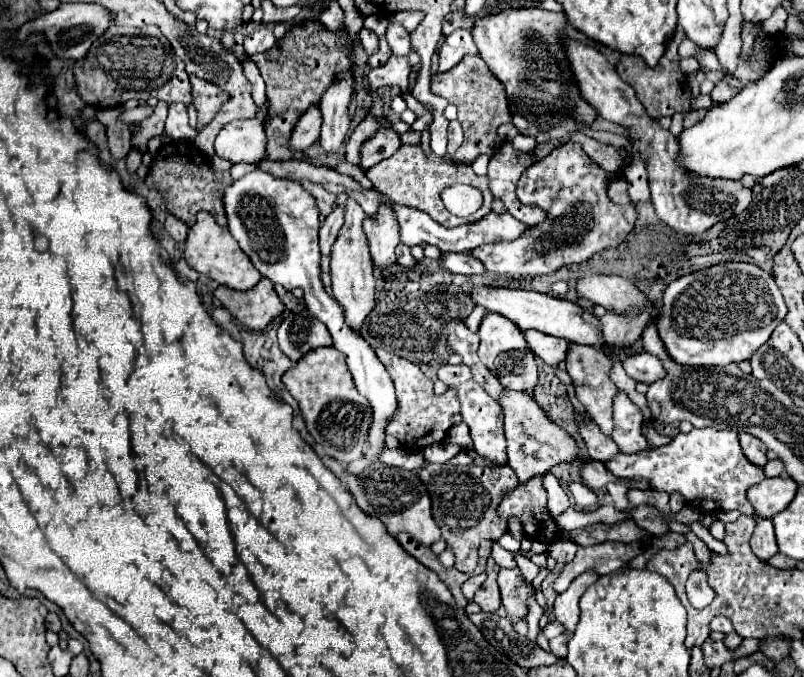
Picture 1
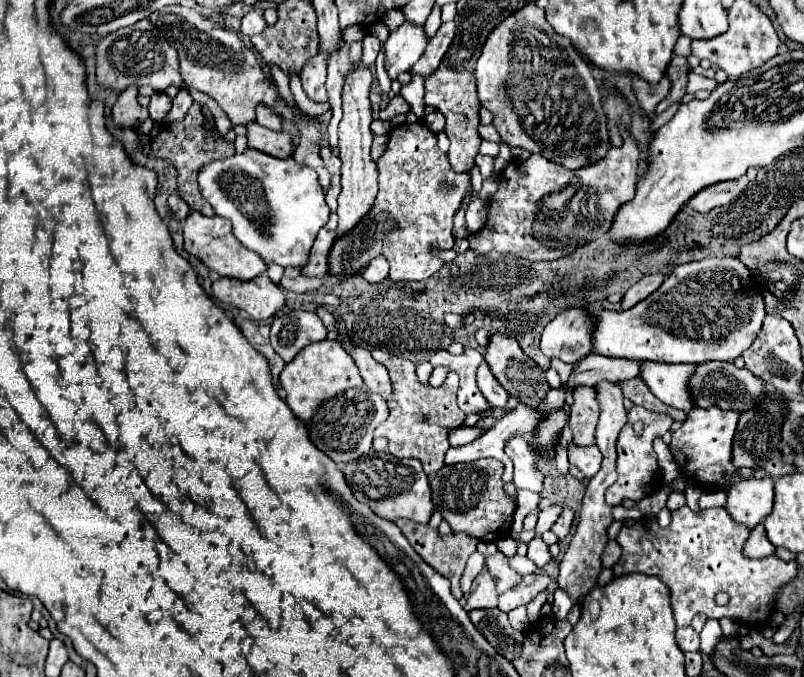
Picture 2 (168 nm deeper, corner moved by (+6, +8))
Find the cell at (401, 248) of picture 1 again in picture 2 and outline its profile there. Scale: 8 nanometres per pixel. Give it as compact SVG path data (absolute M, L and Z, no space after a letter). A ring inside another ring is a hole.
M419 120L415 124L401 124L395 126L389 134L389 144L383 156L377 160L377 170L379 170L379 194L377 200L371 208L375 220L363 220L351 234L343 234L343 238L335 238L331 246L331 256L329 256L329 274L339 276L339 274L359 274L365 270L365 266L385 254L389 262L389 278L393 282L401 280L427 280L435 272L439 272L445 262L439 260L437 256L431 254L431 248L437 250L449 250L453 248L453 216L465 198L465 194L473 194L471 190L471 180L467 174L457 174L451 170L447 156L437 148L437 138L435 134Z

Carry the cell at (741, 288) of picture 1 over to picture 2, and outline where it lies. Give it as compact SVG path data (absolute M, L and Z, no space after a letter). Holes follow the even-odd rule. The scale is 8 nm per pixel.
M705 258L699 262L687 262L673 270L673 274L645 300L637 302L631 310L595 310L597 326L593 332L593 350L609 358L651 360L669 364L703 364L709 360L733 362L741 356L757 336L765 318L763 296L751 280L751 272L739 262L739 258Z

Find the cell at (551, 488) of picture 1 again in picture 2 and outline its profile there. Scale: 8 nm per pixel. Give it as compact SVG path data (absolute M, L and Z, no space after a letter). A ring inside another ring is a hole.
M513 436L505 444L505 454L513 460L515 466L515 486L525 488L531 492L541 492L543 488L543 476L535 468L535 454L529 448L529 442L525 436Z

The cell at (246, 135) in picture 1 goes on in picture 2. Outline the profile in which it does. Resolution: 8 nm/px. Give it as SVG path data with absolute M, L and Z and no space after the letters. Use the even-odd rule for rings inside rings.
M257 122L249 124L247 126L249 134L247 134L247 140L249 140L249 148L255 148L255 150L261 150L265 154L271 154L275 158L291 158L293 156L293 150L295 150L295 144L293 144L293 138L291 134L287 132L273 132L265 126L259 126Z

